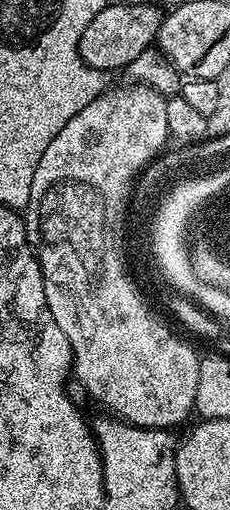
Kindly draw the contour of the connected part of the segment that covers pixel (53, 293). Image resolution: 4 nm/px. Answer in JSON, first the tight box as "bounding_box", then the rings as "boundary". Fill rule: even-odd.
{"bounding_box":[23,84,201,430],"boundary":[[[134,84],[133,89],[113,89],[103,92],[96,97],[79,115],[67,119],[67,127],[51,139],[47,151],[43,151],[43,159],[39,159],[39,167],[35,167],[35,179],[31,179],[31,195],[23,210],[25,222],[25,234],[29,240],[29,246],[37,257],[41,268],[41,279],[45,283],[45,298],[47,307],[51,307],[51,315],[55,315],[55,323],[67,335],[67,343],[73,352],[72,376],[81,384],[82,389],[90,398],[94,397],[101,405],[106,405],[110,414],[116,415],[120,420],[127,421],[131,425],[137,425],[141,429],[167,429],[172,430],[173,425],[181,425],[195,409],[195,395],[199,387],[199,367],[201,357],[181,337],[176,337],[155,314],[149,310],[149,305],[137,294],[138,286],[130,280],[125,280],[122,272],[121,260],[127,254],[125,247],[125,215],[130,208],[130,194],[134,189],[134,181],[140,175],[141,170],[149,164],[149,161],[157,157],[166,148],[165,141],[170,140],[167,127],[167,100],[160,97],[154,89],[145,85]]]}

